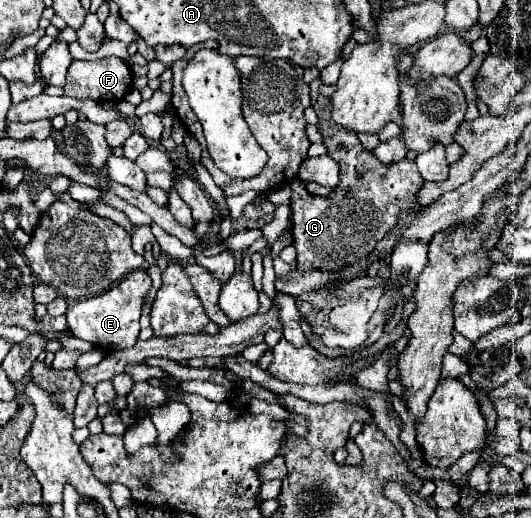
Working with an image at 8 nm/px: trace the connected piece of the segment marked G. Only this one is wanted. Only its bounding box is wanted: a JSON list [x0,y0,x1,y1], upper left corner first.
[292,79,424,271]

